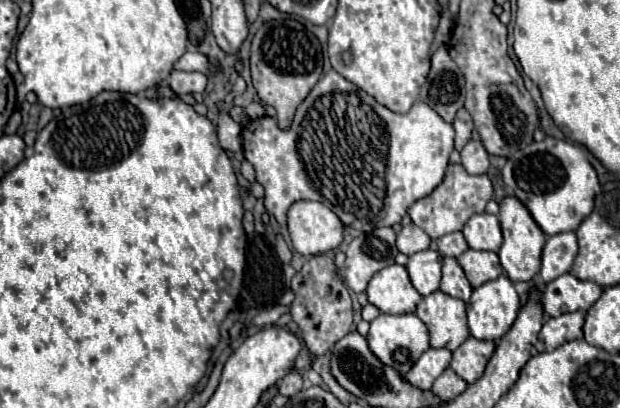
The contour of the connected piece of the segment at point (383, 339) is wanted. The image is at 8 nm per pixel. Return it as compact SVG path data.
M380 314L378 318L374 318L370 322L370 332L368 332L366 340L368 340L368 346L374 352L374 356L382 364L398 370L400 374L410 370L410 366L420 358L420 354L430 348L426 326L422 326L422 322L418 322L416 314L398 314L398 316Z

